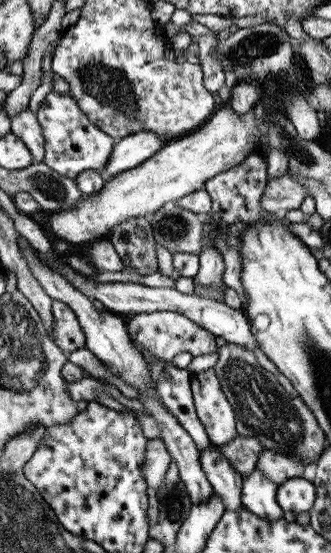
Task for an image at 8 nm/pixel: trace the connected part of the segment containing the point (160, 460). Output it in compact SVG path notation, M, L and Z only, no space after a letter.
M159 438L147 441L147 454L143 461L143 476L149 485L147 497L149 497L149 508L147 508L147 517L149 517L149 528L157 525L159 521L159 502L157 502L157 491L163 487L165 473L169 470L172 456L169 454L165 443Z

